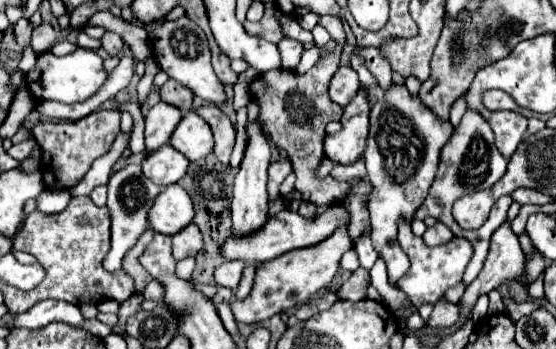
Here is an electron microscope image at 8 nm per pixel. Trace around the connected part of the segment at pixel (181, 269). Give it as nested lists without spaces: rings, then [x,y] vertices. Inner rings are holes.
[[[184,258],[176,264],[176,274],[184,280],[190,280],[192,272],[194,272],[194,258]]]

